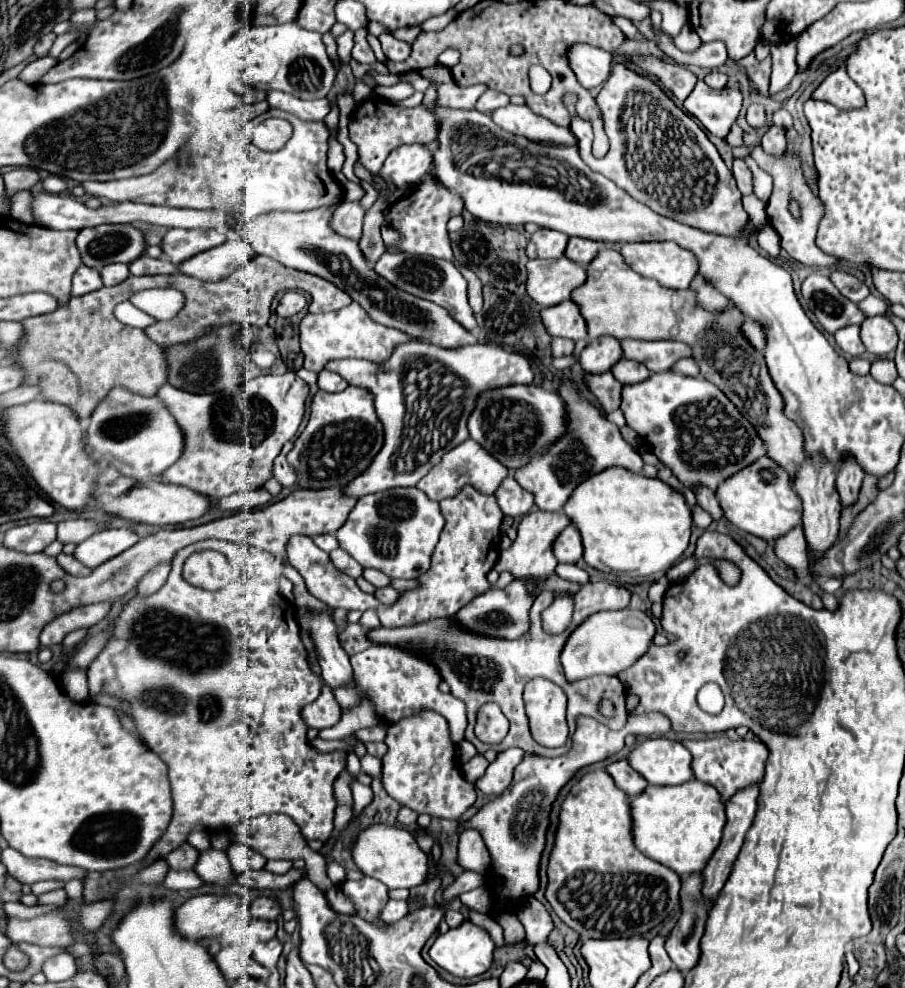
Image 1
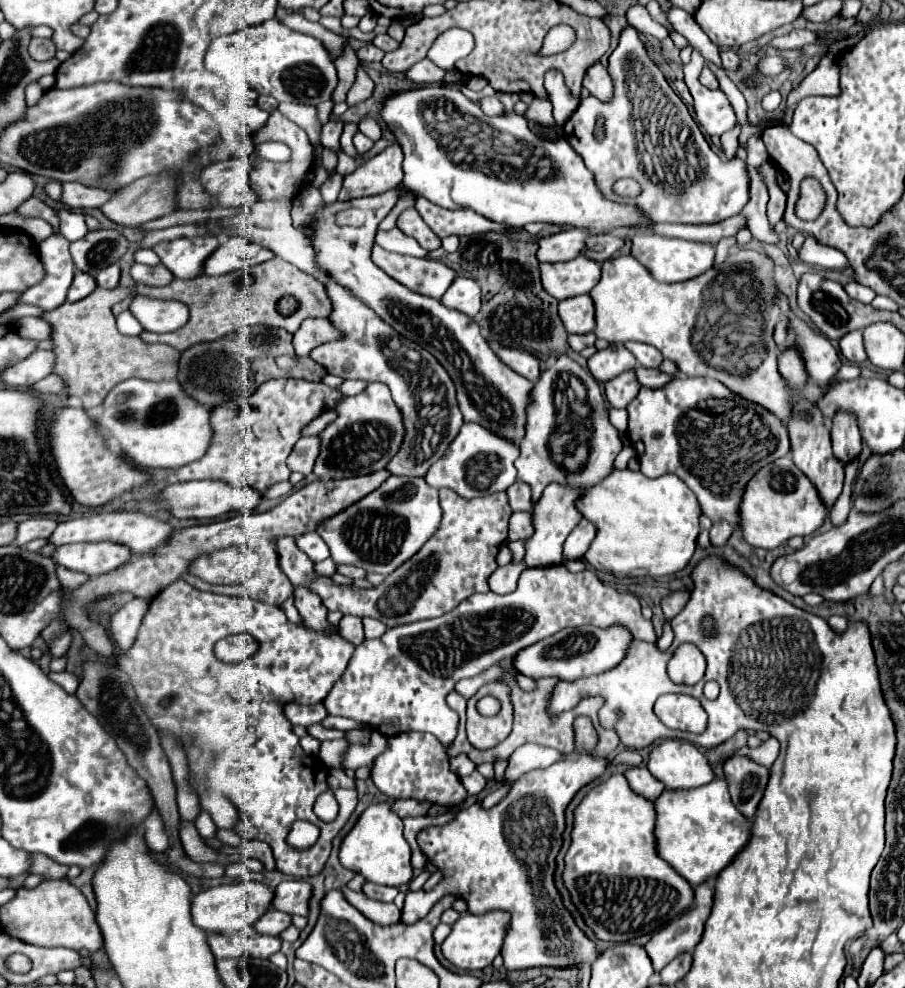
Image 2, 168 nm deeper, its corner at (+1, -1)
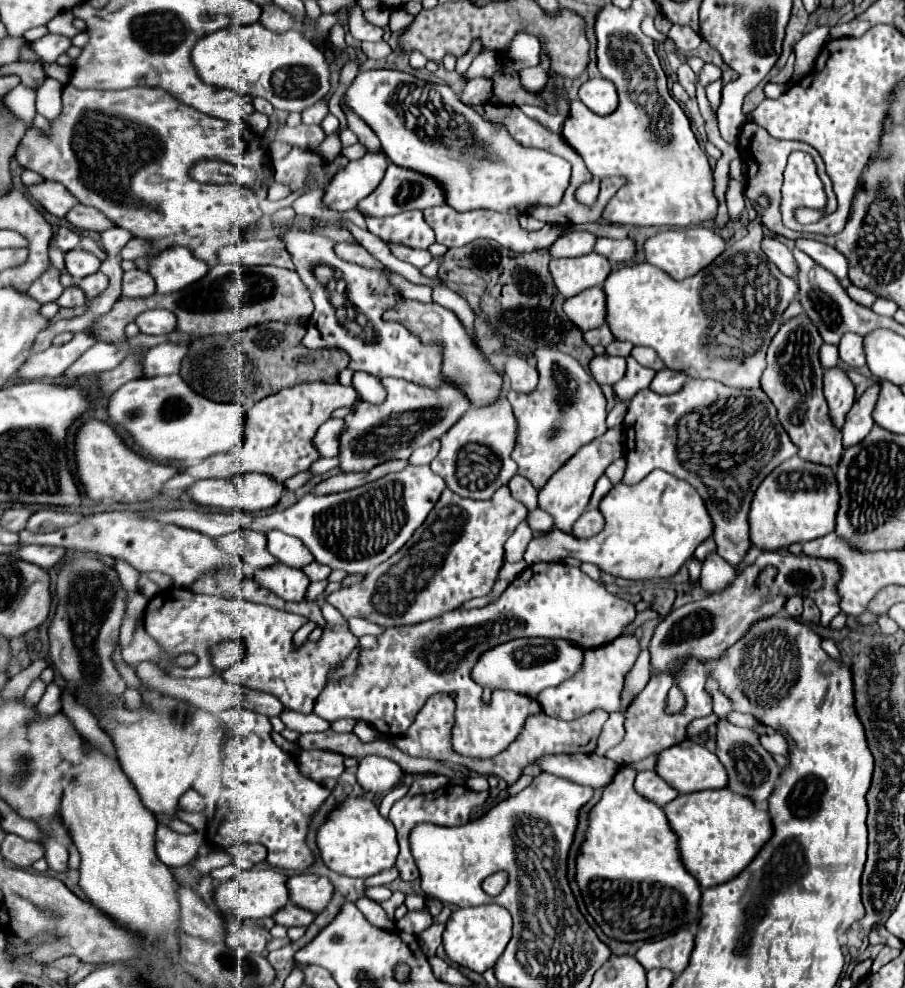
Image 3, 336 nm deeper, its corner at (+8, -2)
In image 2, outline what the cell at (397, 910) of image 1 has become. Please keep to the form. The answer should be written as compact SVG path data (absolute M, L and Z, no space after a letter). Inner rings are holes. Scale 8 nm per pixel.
M341 887L341 893L345 895L345 899L359 911L363 913L367 919L371 919L377 925L393 925L399 921L401 911L393 905L393 903L381 903L381 901L373 901L367 899L363 893L351 891L349 887Z

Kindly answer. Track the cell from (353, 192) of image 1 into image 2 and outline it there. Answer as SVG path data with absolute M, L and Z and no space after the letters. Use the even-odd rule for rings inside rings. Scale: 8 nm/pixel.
M399 145L387 147L344 177L338 201L379 195L395 189L403 181L403 149Z

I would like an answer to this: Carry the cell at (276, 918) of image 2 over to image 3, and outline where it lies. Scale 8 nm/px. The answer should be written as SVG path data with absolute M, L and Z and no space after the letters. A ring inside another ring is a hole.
M286 904L286 908L282 908L280 912L276 912L272 918L276 924L282 924L286 928L290 926L310 926L314 920L316 920L316 912L312 910L306 910L306 908L300 908L296 904Z

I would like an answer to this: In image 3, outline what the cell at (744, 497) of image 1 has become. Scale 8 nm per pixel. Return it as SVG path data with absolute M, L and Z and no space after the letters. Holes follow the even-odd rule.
M798 456L786 460L780 464L780 468L768 474L756 490L748 516L752 544L760 550L776 552L780 548L788 548L794 542L804 544L834 532L838 500L840 492L832 468L804 462Z

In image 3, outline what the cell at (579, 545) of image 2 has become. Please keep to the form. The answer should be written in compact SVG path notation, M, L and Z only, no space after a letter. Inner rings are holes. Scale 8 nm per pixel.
M586 510L584 516L580 516L580 520L576 520L572 534L578 538L590 538L594 534L598 534L604 528L604 516L600 510Z

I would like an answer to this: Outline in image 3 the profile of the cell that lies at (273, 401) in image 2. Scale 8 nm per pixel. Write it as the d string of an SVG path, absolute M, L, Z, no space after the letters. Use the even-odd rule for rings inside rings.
M304 382L292 388L284 388L248 408L246 440L242 446L234 448L232 452L210 456L200 464L190 466L186 472L194 478L232 478L244 472L260 472L284 482L320 460L320 452L314 446L318 428L332 416L334 410L354 404L354 400L354 388L342 384Z

